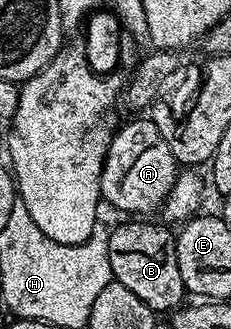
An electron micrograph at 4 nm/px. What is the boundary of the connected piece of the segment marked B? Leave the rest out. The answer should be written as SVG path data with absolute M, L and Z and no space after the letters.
M125 220L122 226L112 227L109 230L109 259L111 260L111 272L113 273L114 279L119 284L123 284L124 287L129 288L131 291L135 292L139 296L139 300L143 300L143 303L149 305L154 312L161 312L161 310L166 310L166 312L172 312L182 305L186 301L187 291L185 285L183 284L183 276L179 276L179 260L177 259L177 239L175 237L174 231L170 229L168 225L160 224L161 226L156 226L155 223L149 222L153 220Z

